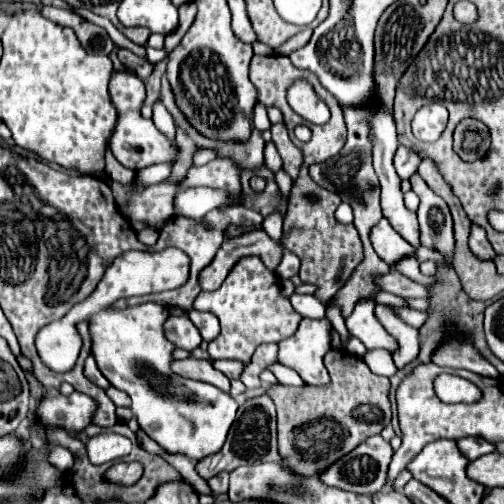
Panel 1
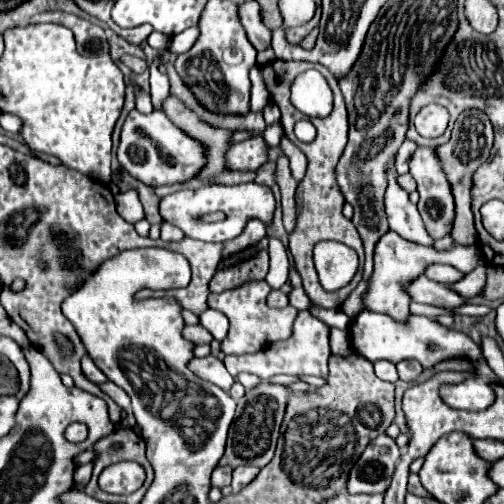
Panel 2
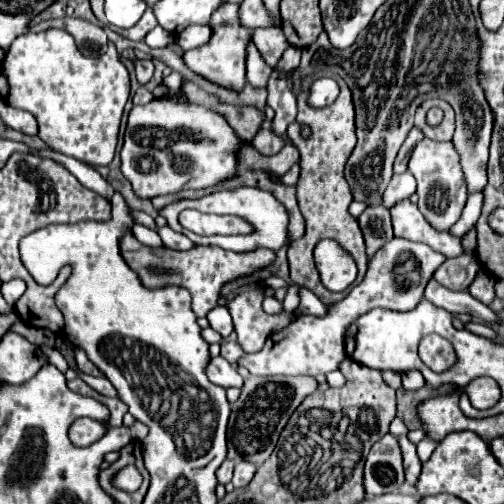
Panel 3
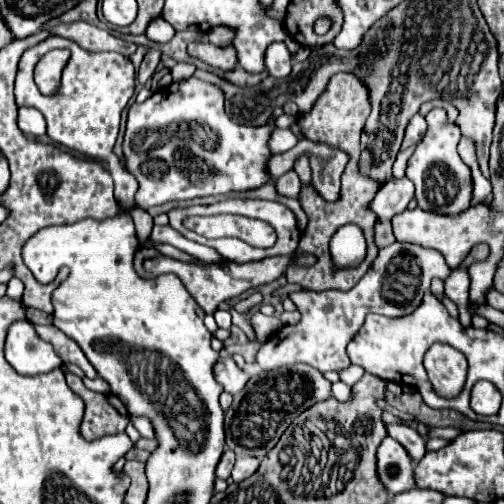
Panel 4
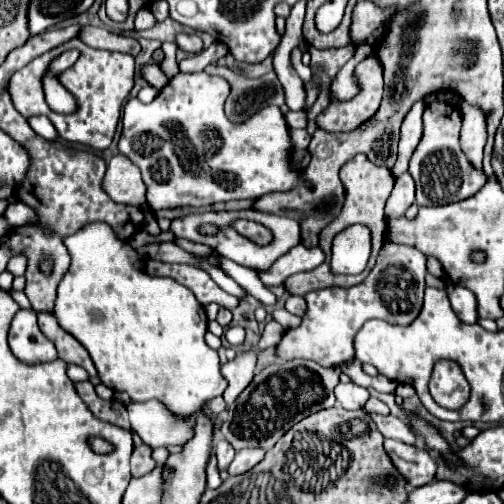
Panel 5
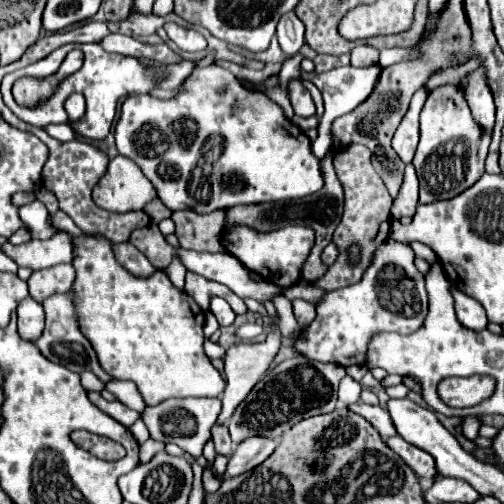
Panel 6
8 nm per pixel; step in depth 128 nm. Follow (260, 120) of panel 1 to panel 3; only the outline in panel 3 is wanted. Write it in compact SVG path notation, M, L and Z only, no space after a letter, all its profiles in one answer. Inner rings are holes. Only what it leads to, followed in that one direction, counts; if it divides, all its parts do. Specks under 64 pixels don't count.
M252 40L248 42L246 50L248 50L246 52L246 80L252 86L256 86L256 88L266 86L268 84L268 78L272 74L272 68L268 68L268 64L262 60L262 56L256 50L256 46L254 46ZM290 45L282 55L276 69L283 73L288 73L296 69L300 64L301 52L302 49Z

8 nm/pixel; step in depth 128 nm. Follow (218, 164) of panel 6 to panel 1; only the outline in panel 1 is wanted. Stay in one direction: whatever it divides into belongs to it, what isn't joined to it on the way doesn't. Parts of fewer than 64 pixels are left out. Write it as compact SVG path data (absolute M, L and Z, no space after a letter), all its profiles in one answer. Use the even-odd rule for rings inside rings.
M113 72L108 88L112 102L116 104L116 110L118 110L118 124L116 124L116 130L110 138L110 150L116 156L116 160L134 172L148 168L152 164L160 164L160 162L172 162L174 164L178 160L176 142L170 142L154 126L152 120L146 120L140 116L140 110L146 97L145 85L141 79L130 72Z

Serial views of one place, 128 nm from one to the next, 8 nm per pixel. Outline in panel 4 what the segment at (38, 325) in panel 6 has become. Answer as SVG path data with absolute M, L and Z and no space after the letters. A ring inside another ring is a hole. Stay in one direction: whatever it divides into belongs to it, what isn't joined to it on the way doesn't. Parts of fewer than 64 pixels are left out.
M18 320L10 326L6 338L6 360L20 374L42 374L62 366L52 344L36 334L30 320Z

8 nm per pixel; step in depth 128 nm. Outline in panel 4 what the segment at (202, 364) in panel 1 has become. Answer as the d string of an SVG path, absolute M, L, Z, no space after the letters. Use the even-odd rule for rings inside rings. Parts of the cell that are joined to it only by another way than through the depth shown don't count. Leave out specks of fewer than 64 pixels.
M232 358L218 360L216 366L214 366L214 376L224 386L224 390L230 392L232 396L236 392L240 392L248 382L248 374L242 368L238 368Z

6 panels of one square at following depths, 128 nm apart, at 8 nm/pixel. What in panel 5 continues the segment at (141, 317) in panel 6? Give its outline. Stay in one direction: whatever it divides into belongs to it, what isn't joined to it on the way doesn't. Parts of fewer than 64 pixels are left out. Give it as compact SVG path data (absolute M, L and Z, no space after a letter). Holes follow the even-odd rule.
M104 222L86 224L80 232L66 236L64 246L70 254L71 264L58 286L54 314L64 330L82 330L82 334L72 336L90 352L98 376L106 386L112 390L126 390L134 402L156 398L180 416L200 414L200 408L208 398L216 398L226 390L228 382L220 372L218 354L204 342L208 324L206 312L188 288L172 278L148 276L136 270L136 250L130 248L128 242L116 240L114 230Z

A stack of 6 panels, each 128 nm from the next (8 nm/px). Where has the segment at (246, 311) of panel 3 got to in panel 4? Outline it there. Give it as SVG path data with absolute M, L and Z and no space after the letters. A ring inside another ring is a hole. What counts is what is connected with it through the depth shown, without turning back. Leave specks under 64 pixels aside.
M260 312L252 314L250 320L252 320L252 326L254 326L256 336L258 336L260 342L264 342L270 334L274 334L274 332L278 332L282 328L280 318L268 318L268 316L262 316Z

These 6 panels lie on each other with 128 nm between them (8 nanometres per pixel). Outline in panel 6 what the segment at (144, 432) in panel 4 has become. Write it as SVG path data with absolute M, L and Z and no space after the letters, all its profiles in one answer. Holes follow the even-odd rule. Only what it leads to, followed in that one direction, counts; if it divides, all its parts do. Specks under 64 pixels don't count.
M170 398L160 402L158 406L148 406L142 412L142 420L146 422L154 440L174 442L196 460L198 456L202 456L204 444L210 440L210 424L216 424L220 406L222 404L218 398Z

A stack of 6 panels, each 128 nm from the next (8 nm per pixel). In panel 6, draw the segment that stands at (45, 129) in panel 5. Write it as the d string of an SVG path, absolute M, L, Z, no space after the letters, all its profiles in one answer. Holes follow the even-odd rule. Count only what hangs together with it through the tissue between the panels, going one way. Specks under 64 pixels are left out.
M52 124L52 126L46 126L46 132L52 136L52 138L58 138L58 140L64 140L64 142L70 142L70 140L76 140L76 132L70 124Z

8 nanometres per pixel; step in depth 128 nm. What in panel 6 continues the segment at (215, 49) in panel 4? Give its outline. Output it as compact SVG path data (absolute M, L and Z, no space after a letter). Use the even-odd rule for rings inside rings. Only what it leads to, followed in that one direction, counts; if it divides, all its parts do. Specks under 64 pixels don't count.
M166 22L164 30L168 38L184 52L198 52L207 47L207 41L201 34L196 33L196 30L186 30L176 22Z

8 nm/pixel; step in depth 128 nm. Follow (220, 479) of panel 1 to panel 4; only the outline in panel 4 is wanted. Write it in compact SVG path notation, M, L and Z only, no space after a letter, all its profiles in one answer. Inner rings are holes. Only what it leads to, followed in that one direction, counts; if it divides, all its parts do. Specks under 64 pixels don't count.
M224 448L224 454L222 454L222 458L220 458L220 462L218 462L218 466L216 466L216 476L218 478L222 478L222 480L226 480L228 476L230 476L230 472L232 472L232 464L234 464L234 452L230 450L230 448Z

